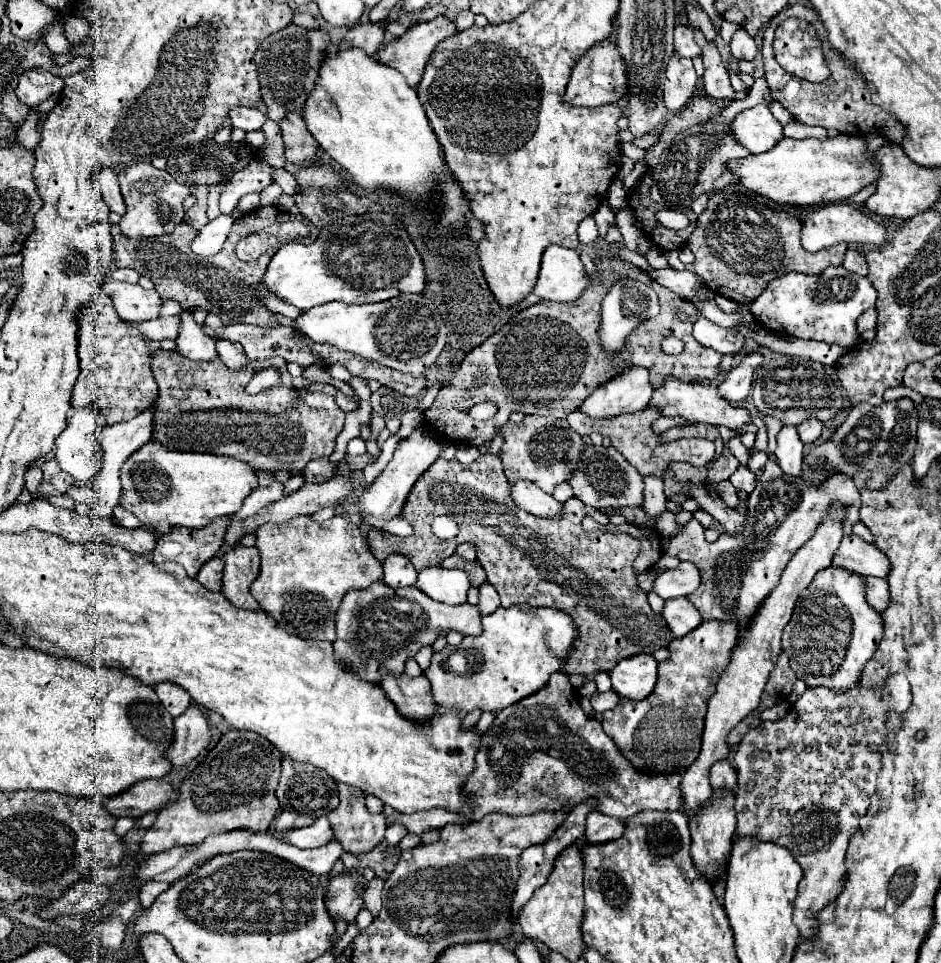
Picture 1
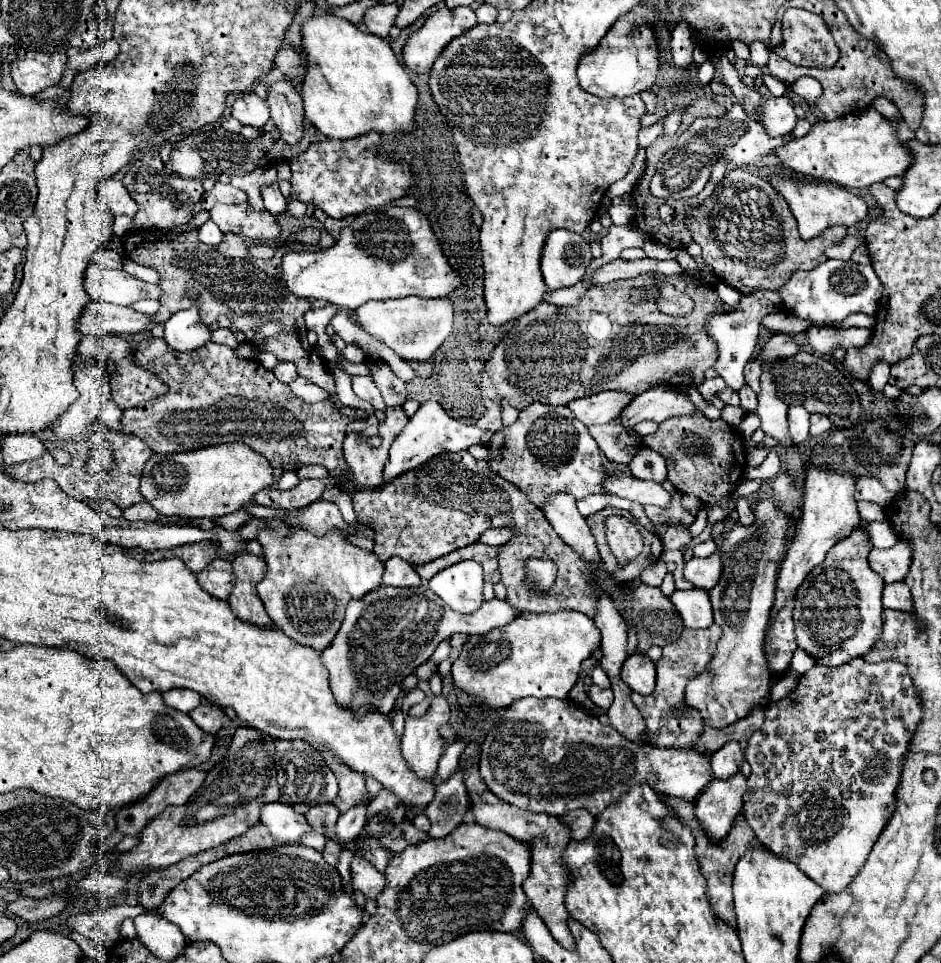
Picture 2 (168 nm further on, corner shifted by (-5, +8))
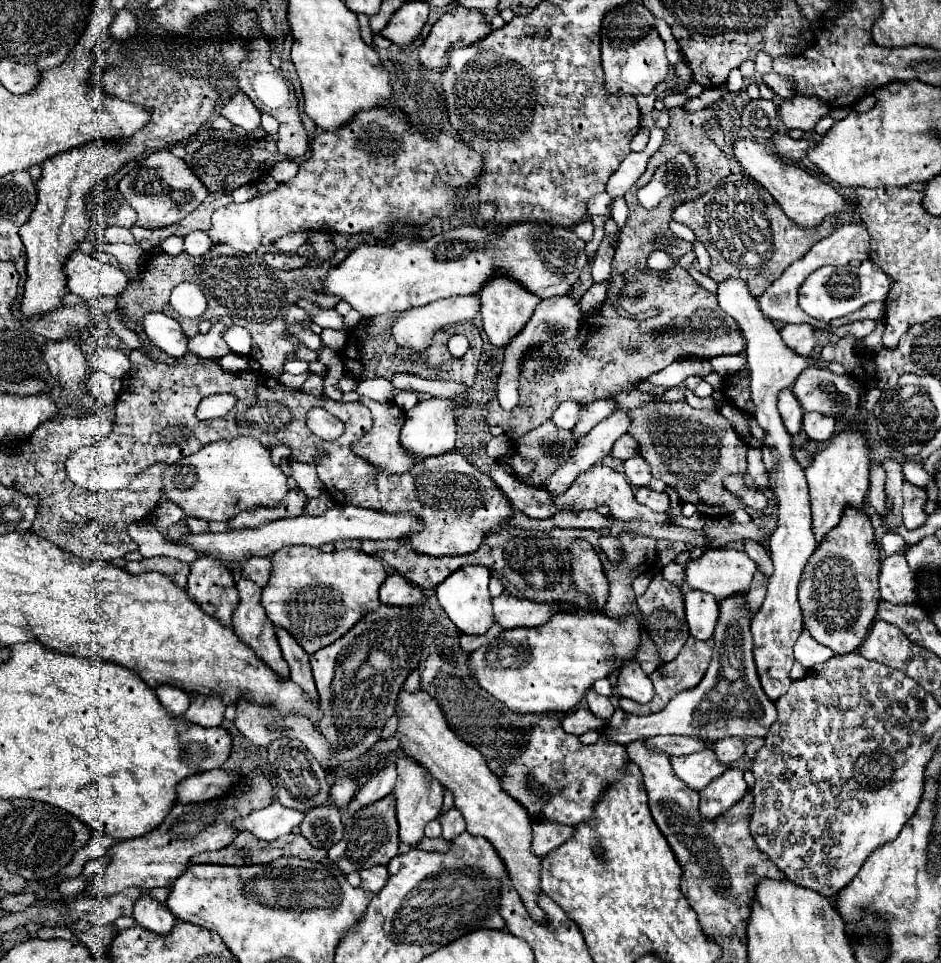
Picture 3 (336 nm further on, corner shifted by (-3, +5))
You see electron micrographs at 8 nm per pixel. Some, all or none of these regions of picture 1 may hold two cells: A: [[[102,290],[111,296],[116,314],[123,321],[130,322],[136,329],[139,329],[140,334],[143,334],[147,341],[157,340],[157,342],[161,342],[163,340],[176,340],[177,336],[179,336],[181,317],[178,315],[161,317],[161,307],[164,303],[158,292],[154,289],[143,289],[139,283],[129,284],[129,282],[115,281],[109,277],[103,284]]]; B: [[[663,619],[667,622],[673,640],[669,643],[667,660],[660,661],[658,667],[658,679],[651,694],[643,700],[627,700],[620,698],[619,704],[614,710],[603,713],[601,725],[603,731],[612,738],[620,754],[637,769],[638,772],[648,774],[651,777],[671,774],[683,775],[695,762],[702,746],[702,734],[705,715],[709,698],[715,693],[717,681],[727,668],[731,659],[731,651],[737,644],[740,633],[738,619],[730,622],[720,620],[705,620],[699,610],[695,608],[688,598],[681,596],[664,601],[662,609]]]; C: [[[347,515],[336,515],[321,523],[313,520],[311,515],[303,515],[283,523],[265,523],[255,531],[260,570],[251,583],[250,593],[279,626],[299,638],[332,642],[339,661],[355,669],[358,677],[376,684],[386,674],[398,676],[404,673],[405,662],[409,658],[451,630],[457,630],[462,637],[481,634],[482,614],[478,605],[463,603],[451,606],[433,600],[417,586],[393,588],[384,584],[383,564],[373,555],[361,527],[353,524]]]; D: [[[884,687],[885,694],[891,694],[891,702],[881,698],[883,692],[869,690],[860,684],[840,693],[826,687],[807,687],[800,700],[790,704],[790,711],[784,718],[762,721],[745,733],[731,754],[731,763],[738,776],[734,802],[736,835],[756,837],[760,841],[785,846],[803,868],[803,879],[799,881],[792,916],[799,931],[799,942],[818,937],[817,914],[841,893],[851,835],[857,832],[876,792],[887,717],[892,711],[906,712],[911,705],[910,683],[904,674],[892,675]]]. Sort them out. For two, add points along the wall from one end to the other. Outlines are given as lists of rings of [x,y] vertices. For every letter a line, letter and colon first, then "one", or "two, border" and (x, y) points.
A: two, border (160, 317), (146, 319), (133, 324)
B: two, border (704, 620), (689, 633), (673, 639)
C: two, border (381, 581), (377, 580), (367, 587), (352, 588), (342, 598), (335, 613), (333, 642)
D: one

